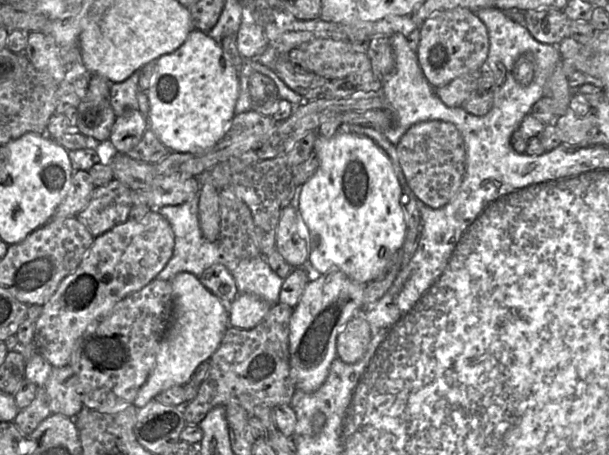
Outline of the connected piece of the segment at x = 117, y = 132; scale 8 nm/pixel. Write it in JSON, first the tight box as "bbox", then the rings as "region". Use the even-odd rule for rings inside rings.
{"bbox":[110,110,148,153],"region":[[[129,110],[118,116],[110,140],[120,153],[127,153],[142,139],[148,129],[148,120],[138,110]]]}

